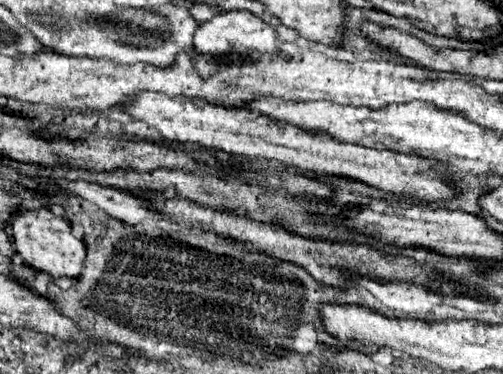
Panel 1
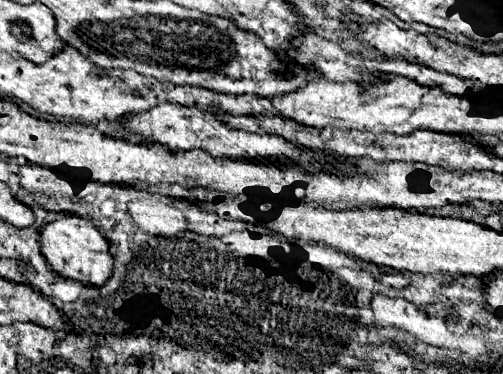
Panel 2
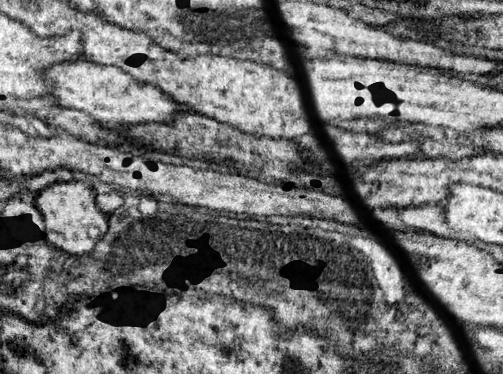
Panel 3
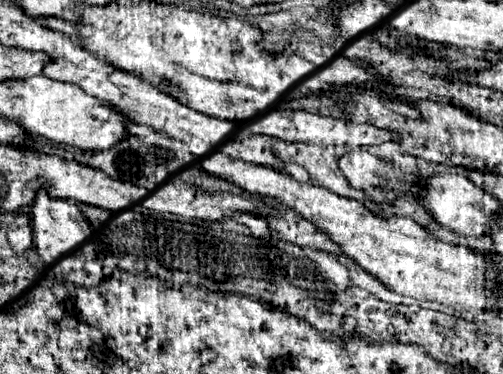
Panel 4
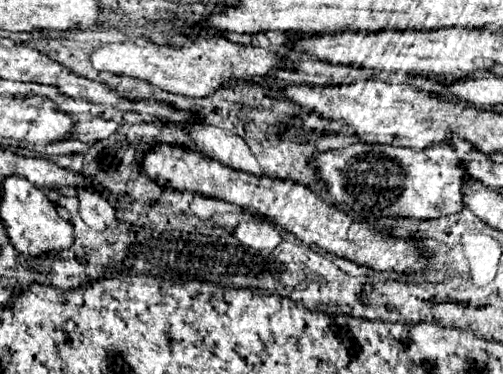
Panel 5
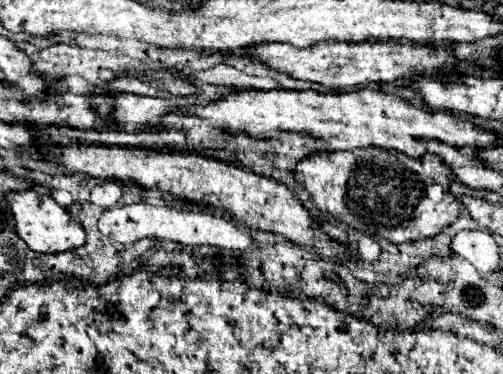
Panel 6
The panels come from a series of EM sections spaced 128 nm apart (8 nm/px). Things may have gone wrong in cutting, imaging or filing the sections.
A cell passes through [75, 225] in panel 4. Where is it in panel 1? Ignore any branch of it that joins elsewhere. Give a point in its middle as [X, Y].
[43, 241]

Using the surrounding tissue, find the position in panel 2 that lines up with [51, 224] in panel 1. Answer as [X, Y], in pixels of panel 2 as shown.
[88, 238]

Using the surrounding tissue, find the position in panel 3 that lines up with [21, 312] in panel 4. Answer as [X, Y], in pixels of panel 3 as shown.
[39, 300]

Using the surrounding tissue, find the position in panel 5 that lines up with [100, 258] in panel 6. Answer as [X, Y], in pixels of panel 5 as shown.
[81, 246]

